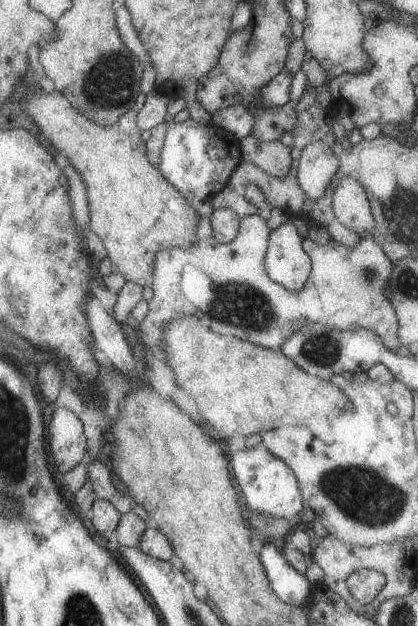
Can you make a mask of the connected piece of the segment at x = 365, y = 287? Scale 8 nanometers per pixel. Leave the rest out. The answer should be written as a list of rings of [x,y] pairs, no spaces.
[[[344,177],[338,181],[332,195],[332,213],[345,228],[356,234],[356,245],[348,248],[330,238],[329,243],[320,246],[307,237],[302,238],[300,247],[310,257],[312,269],[304,286],[296,292],[282,288],[278,283],[269,279],[266,274],[264,257],[270,229],[266,227],[263,214],[240,216],[238,234],[229,243],[219,243],[213,237],[209,217],[201,217],[197,222],[196,240],[189,249],[174,247],[155,254],[150,286],[153,295],[150,302],[147,303],[146,317],[139,324],[140,343],[149,355],[167,363],[162,342],[166,323],[193,314],[204,324],[204,328],[208,328],[216,334],[248,340],[252,344],[275,351],[280,350],[281,344],[308,322],[308,324],[320,323],[336,330],[371,330],[381,338],[384,346],[394,353],[401,346],[398,335],[394,332],[398,320],[390,299],[385,293],[392,262],[384,254],[382,247],[373,239],[375,220],[372,218],[369,204],[366,192],[359,182],[350,177]]]

